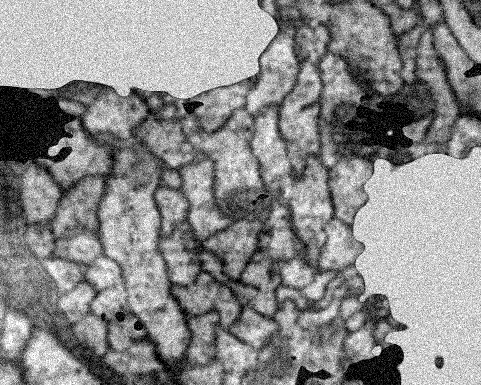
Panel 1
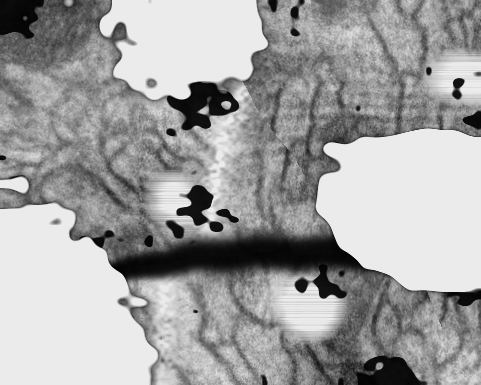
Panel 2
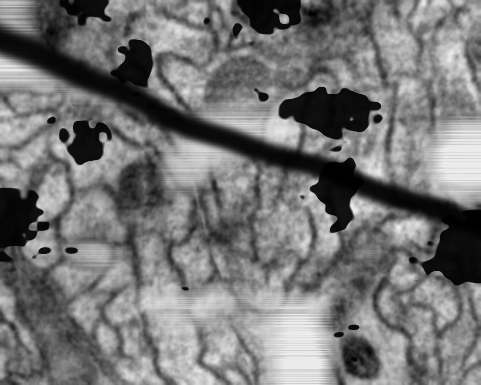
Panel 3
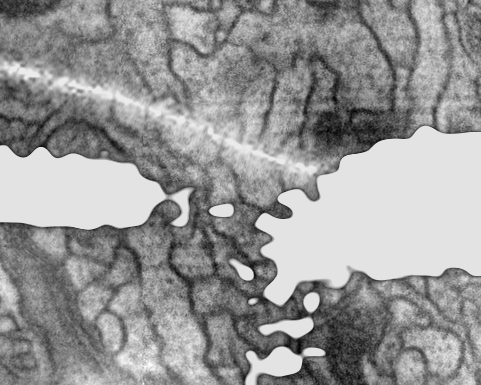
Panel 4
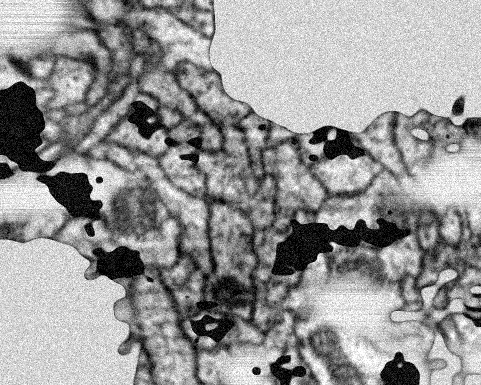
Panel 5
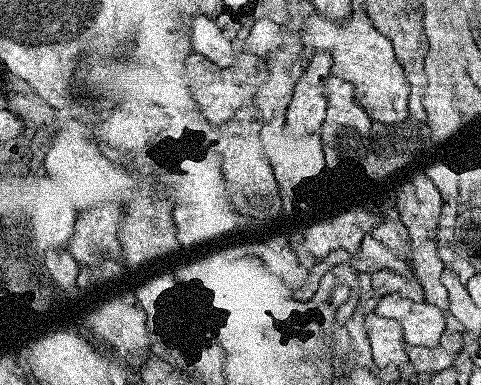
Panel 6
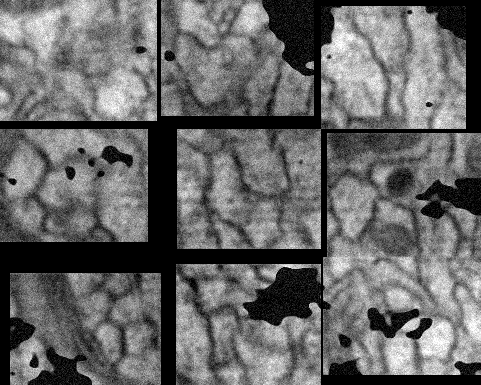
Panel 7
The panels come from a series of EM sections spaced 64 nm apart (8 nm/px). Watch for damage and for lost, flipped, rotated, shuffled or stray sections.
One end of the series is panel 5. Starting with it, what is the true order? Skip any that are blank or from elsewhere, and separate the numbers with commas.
5, 3, 2, 4, 7, 6, 1

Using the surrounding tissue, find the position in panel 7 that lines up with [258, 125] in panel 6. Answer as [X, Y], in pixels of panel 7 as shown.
[245, 106]

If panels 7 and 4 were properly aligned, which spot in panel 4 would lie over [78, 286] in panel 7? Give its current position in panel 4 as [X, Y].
[78, 274]

